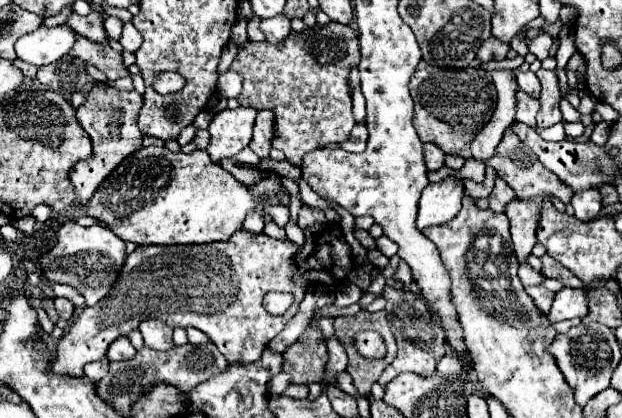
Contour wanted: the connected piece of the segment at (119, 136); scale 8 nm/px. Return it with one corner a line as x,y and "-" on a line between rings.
96,84
90,88
84,104
76,108
76,118
92,138
94,146
92,154
86,160
78,162
70,174
80,204
84,204
92,196
92,190
100,186
100,182
116,168
118,162
122,162
128,154
142,148
142,132
138,128
138,112
142,104
144,98
136,90
118,90
112,86

